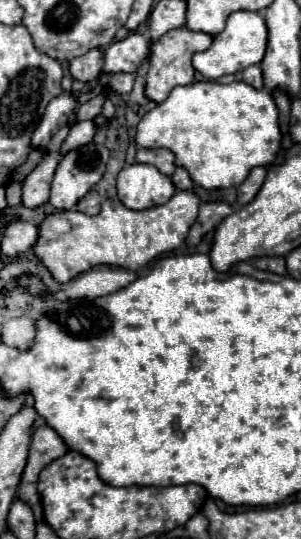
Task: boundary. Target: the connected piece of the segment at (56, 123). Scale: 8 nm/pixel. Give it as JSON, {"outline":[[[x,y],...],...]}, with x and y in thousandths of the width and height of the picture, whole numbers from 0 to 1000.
{"outline":[[[206,173],[199,180],[173,184],[166,195],[153,199],[140,224],[126,228],[126,236],[113,239],[106,254],[100,254],[100,273],[106,276],[146,276],[166,262],[166,254],[226,228],[226,217],[246,210],[246,202],[259,199],[259,187],[233,176],[233,173]]]}

